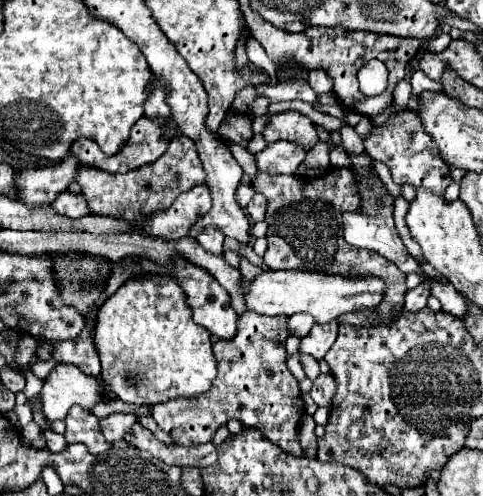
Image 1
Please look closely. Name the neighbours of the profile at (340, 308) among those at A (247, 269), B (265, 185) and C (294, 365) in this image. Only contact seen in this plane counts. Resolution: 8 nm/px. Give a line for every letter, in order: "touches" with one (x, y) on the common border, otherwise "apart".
A: touches (253, 279)
B: touches (340, 274)
C: apart

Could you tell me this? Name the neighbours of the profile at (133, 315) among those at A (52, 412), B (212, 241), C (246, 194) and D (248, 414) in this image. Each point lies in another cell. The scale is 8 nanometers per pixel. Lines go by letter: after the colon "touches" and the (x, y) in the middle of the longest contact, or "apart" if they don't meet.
A: touches (101, 382)
B: apart
C: apart
D: touches (202, 392)

